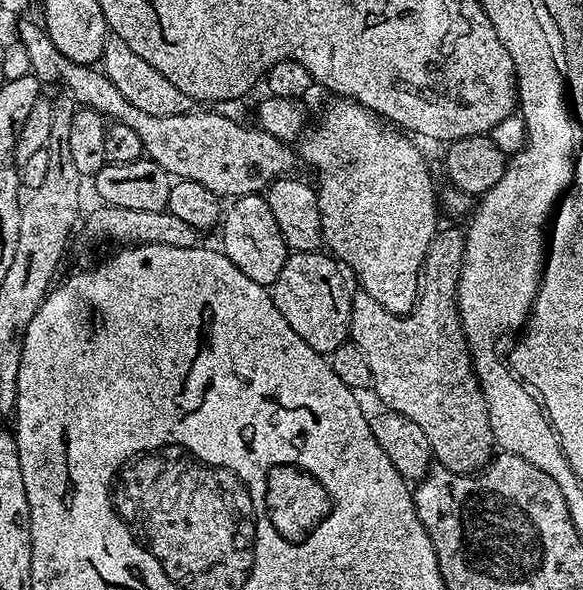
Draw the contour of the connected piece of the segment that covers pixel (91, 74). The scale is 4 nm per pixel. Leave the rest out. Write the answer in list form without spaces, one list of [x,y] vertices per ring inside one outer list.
[[[25,17],[18,23],[21,24],[17,27],[16,38],[23,45],[23,49],[27,49],[29,70],[37,76],[37,80],[42,85],[62,83],[65,86],[62,88],[75,100],[78,107],[90,107],[100,115],[104,115],[106,120],[122,123],[133,129],[136,136],[139,137],[139,141],[143,141],[145,155],[157,162],[174,180],[199,181],[199,185],[211,189],[211,193],[215,193],[219,197],[226,197],[225,195],[236,197],[264,192],[277,179],[288,176],[292,172],[289,170],[293,167],[293,159],[295,163],[294,148],[290,144],[271,137],[271,133],[253,125],[245,127],[244,122],[231,121],[213,109],[191,109],[185,115],[172,115],[171,117],[155,117],[151,113],[143,113],[143,109],[135,109],[135,105],[131,105],[131,101],[127,101],[127,97],[123,97],[123,93],[119,93],[119,89],[115,89],[112,81],[105,76],[104,70],[88,63],[67,61],[63,57],[63,53],[59,53],[59,49],[55,49],[51,37],[40,22],[32,23],[29,17]]]

